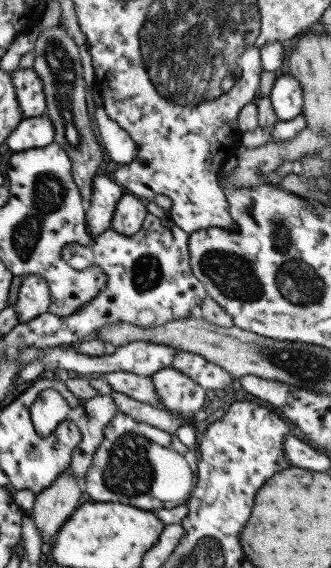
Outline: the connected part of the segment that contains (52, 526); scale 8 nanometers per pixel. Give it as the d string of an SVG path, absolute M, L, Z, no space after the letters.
M70 465L58 474L52 485L35 494L30 512L36 528L41 532L42 542L50 544L66 518L76 510L80 495L82 483L78 483L72 474Z

